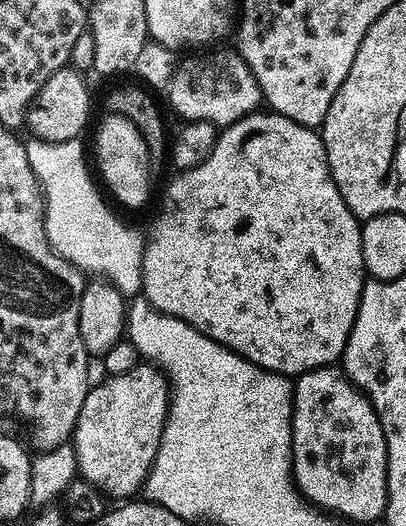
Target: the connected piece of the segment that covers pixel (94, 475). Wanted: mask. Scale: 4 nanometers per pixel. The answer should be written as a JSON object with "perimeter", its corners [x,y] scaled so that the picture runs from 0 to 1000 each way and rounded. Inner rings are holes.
{"perimeter":[[[340,694],[300,713],[268,713],[261,728],[241,736],[239,730],[222,734],[204,778],[195,778],[190,810],[180,814],[175,842],[187,856],[187,886],[197,901],[241,935],[261,943],[281,941],[288,952],[315,951],[335,943],[328,941],[335,933],[350,932],[397,846],[397,821],[406,814],[406,802],[397,798],[404,785],[399,768],[416,759],[416,743],[399,736],[387,703],[377,694]]]}

